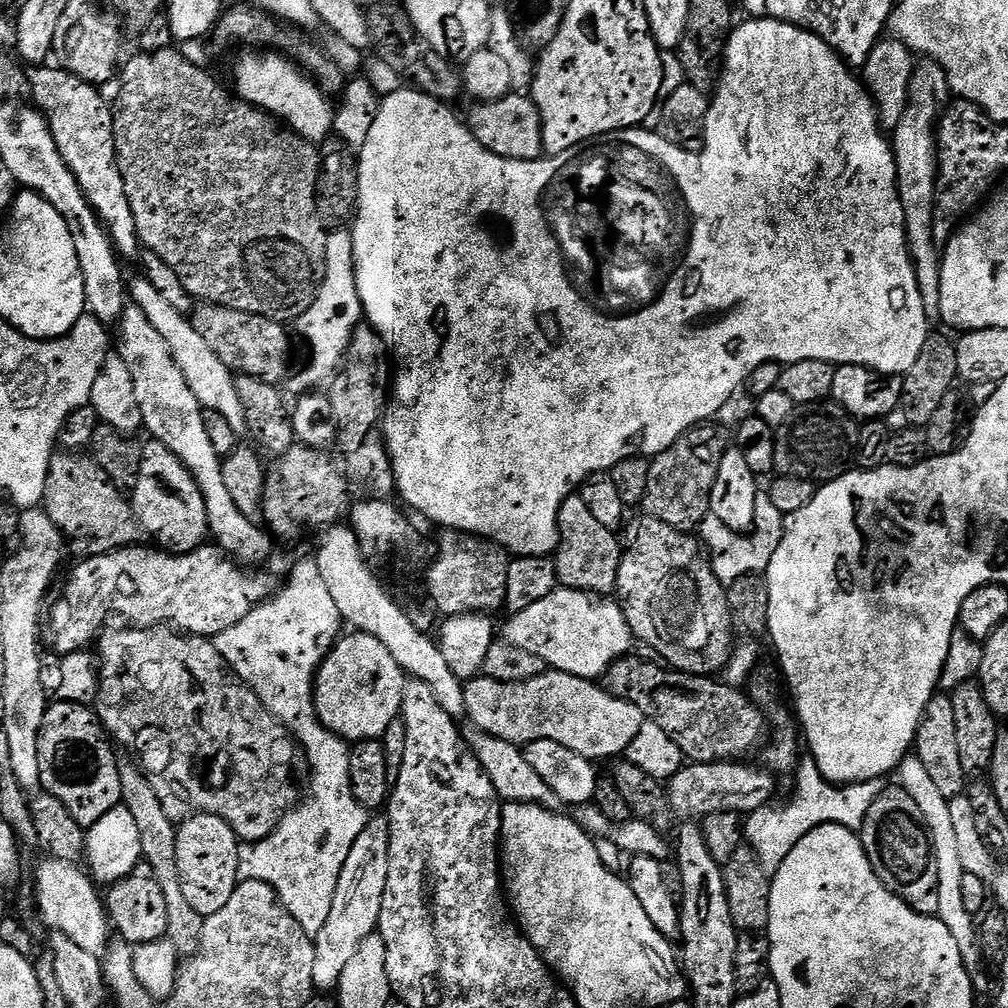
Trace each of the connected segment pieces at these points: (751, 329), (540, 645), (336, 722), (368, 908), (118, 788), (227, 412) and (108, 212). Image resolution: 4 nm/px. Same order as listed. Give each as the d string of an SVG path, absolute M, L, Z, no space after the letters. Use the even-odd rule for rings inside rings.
M748 18L748 19L745 19L745 21L746 21L746 22L745 22L745 24L740 24L740 23L737 23L737 24L736 24L736 25L735 25L735 27L733 27L733 29L732 29L732 32L731 32L731 33L730 33L730 34L729 34L729 35L728 35L728 45L727 45L727 46L726 46L726 50L725 50L725 51L724 51L724 62L723 62L723 65L722 65L722 75L721 75L721 77L720 77L720 79L719 79L719 81L718 81L718 87L717 87L717 88L716 88L716 89L715 89L715 92L714 92L714 99L713 99L713 100L712 100L712 101L711 101L711 103L709 103L709 105L708 105L708 117L707 117L707 118L706 118L706 122L705 122L705 123L704 123L704 134L703 134L703 137L702 137L702 145L703 145L703 144L704 144L704 153L702 153L702 154L701 154L701 156L695 156L695 154L694 154L694 153L692 153L692 150L689 150L689 149L688 149L688 148L687 148L687 147L684 147L684 146L681 146L681 145L679 145L679 144L671 144L671 142L670 142L670 141L669 141L669 140L667 140L667 138L665 138L665 137L664 137L664 136L662 136L662 135L660 135L660 133L659 133L659 131L654 131L654 132L648 132L648 131L647 131L647 130L646 130L646 129L644 129L644 128L642 128L642 127L641 127L641 126L637 126L637 127L634 127L634 128L622 128L622 129L620 129L620 131L619 131L619 132L608 132L608 133L606 133L606 134L605 134L605 135L604 135L604 136L596 136L596 137L595 137L595 138L593 138L593 140L587 140L587 141L586 141L586 142L582 142L582 143L581 143L581 144L579 144L579 145L578 145L578 146L574 146L574 147L573 147L573 148L571 148L571 149L570 149L570 150L566 150L566 151L565 151L565 152L563 152L563 153L562 153L562 154L560 154L560 155L559 155L559 156L550 156L550 155L545 155L545 156L544 156L544 157L543 157L543 158L541 158L541 159L538 159L538 160L511 160L511 159L510 159L510 158L502 158L502 157L501 157L501 156L499 156L499 155L498 155L498 154L494 154L494 153L493 153L493 152L491 152L491 151L490 151L490 150L486 150L486 146L482 146L482 142L478 142L478 138L474 138L474 134L473 134L473 133L472 133L472 132L471 132L471 131L470 131L470 129L469 129L469 128L468 128L468 126L467 126L467 123L465 123L465 121L464 121L464 120L463 120L463 119L461 119L461 117L460 117L460 120L459 120L459 118L458 118L458 117L456 117L456 116L455 116L455 114L454 114L454 113L452 113L452 112L451 112L451 110L450 110L450 109L448 109L448 108L451 108L451 107L449 107L449 105L448 105L448 104L447 104L447 103L444 103L444 102L441 102L441 101L438 101L438 100L436 100L436 99L435 99L435 98L433 98L433 97L432 97L432 96L428 96L428 95L427 95L427 94L426 94L426 93L424 93L424 92L422 92L422 91L419 91L419 90L413 90L413 89L412 89L412 88L411 88L411 87L408 87L408 86L404 86L404 87L401 87L401 89L400 89L400 91L399 91L399 92L391 92L391 93L390 93L390 94L389 94L389 95L388 95L388 96L386 96L386 97L383 97L383 99L381 99L381 100L380 100L380 108L379 108L379 109L378 109L378 110L377 110L377 117L376 117L376 118L374 118L374 126L372 126L372 127L371 127L371 129L370 129L370 136L369 136L369 138L368 138L368 139L366 139L366 144L365 144L365 145L364 145L364 146L362 146L362 148L361 148L361 149L360 149L360 150L359 150L359 152L358 152L358 167L359 167L359 170L360 170L360 173L359 173L359 174L358 174L358 198L357 198L357 199L356 199L356 211L355 211L355 213L354 213L354 223L353 223L353 224L352 224L352 225L351 225L351 228L350 228L350 229L351 229L351 232L352 232L352 236L353 236L353 256L354 256L354 266L355 266L355 267L356 267L356 280L357 280L357 290L358 290L358 294L359 294L359 295L360 295L360 300L361 300L361 306L362 306L362 308L363 308L363 315L364 315L364 316L365 316L365 317L366 317L366 320L367 320L367 323L368 323L368 324L369 324L369 325L371 325L371 327L373 327L373 328L375 328L375 330L376 330L376 333L378 333L378 335L380 335L380 338L381 338L381 341L382 341L382 343L383 343L383 345L384 345L384 347L385 347L385 349L387 349L387 351L388 351L388 352L389 352L389 353L391 353L391 355L392 355L392 352L393 352L393 354L394 354L394 355L396 355L396 356L397 356L397 360L396 360L396 385L394 385L394 386L393 386L393 388L392 388L392 404L391 404L391 400L390 400L390 403L389 403L389 404L388 404L388 405L387 405L387 408L386 408L386 411L385 411L385 412L384 412L384 413L383 413L383 416L382 416L382 435L383 435L383 437L384 437L384 447L385 447L385 448L387 448L387 450L388 450L388 457L389 457L389 458L390 458L390 462L391 462L391 463L392 463L392 473L393 473L393 474L394 474L394 478L395 478L395 479L396 479L396 492L397 492L397 493L398 493L398 496L401 496L401 498L402 498L402 499L404 499L404 500L405 500L405 502L406 502L406 503L408 503L408 504L409 504L409 506L410 506L410 507L412 507L412 508L413 508L413 510L414 510L414 511L416 511L416 512L421 512L421 514L422 514L422 515L424 515L424 516L425 516L425 518L426 518L426 519L428 519L428 520L433 520L433 522L434 522L434 523L436 523L436 524L441 524L441 525L440 525L440 526L439 526L439 527L440 527L440 528L441 528L441 529L444 529L444 530L451 530L451 531L454 531L454 532L458 532L458 533L461 533L461 534L467 534L467 535L470 535L470 536L478 536L478 537L481 537L481 538L483 538L483 539L485 539L485 540L491 540L491 541L492 541L492 543L494 543L494 544L498 544L498 545L500 545L500 547L501 547L501 548L503 548L503 549L505 549L505 550L507 550L507 551L508 551L508 552L509 552L509 553L512 553L512 554L515 554L515 555L516 555L516 556L552 556L552 555L553 555L553 553L555 553L555 550L556 550L556 547L557 547L557 546L558 546L558 545L559 545L559 544L560 544L560 527L559 527L559 526L558 526L558 514L559 514L559 513L560 513L560 507L561 507L561 506L562 506L562 502L563 502L563 501L564 501L564 499L565 499L565 498L566 498L566 497L567 497L567 496L570 496L570 495L573 495L573 493L575 493L575 492L576 492L576 491L577 491L577 489L579 489L579 488L580 488L580 487L581 487L581 485L583 485L583 483L584 483L584 481L585 481L585 480L587 480L587 479L588 479L588 477L590 477L590 476L592 476L592 475L594 475L594 473L596 473L596 472L608 472L608 471L609 471L609 470L611 470L611 468L612 468L612 467L613 467L613 466L614 466L614 465L616 465L616 464L617 464L617 463L618 463L618 462L622 462L622 461L623 461L623 460L625 460L625 459L626 459L626 458L630 458L630 457L631 457L631 456L642 456L642 457L645 457L645 458L651 458L651 457L654 457L654 456L656 456L656 455L657 455L657 454L658 454L658 453L659 453L659 452L661 452L661 451L662 451L662 450L666 450L666 449L667 449L667 448L669 448L669 447L670 447L670 445L672 445L672 443L673 443L673 442L675 442L675 440L677 440L677 438L678 438L678 437L679 437L679 436L681 436L681 434L683 434L683 432L687 432L687 431L688 431L688 429L689 429L689 428L691 428L691 427L693 427L693 426L696 426L696 425L699 425L699 424L700 424L700 423L701 423L701 422L708 422L708 421L711 421L711 420L712 420L712 419L713 419L713 418L716 418L716 417L719 417L719 416L716 416L716 415L718 415L718 414L719 414L719 412L720 412L720 411L722 411L722 410L723 410L723 408L724 408L724 407L726 407L726 406L727 406L727 404L728 404L728 399L730 399L730 398L731 398L731 396L732 396L732 395L734 395L734 394L735 394L735 392L736 392L736 391L738 391L738 390L739 390L739 388L740 388L740 387L742 387L742 386L743 386L743 384L744 384L744 383L746 383L746 382L747 382L747 380L748 380L748 379L750 379L750 378L751 378L751 376L752 376L752 375L754 375L754 374L755 374L755 372L756 372L756 371L758 371L758 370L759 370L759 368L760 368L760 367L762 367L762 366L763 366L763 364L776 364L776 365L775 365L775 366L783 366L783 365L786 365L786 364L793 364L793 363L794 363L794 362L806 362L806 361L807 361L807 360L821 360L821 361L822 361L822 362L830 362L830 363L831 363L831 364L834 364L834 365L837 365L837 366L839 366L839 365L842 365L842 364L857 364L857 365L858 365L858 366L866 366L866 367L867 367L867 368L872 368L872 369L874 369L874 371L876 371L876 372L885 372L885 373L886 373L886 374L890 374L890 375L891 375L891 376L898 376L898 375L901 375L901 374L903 374L903 373L906 373L906 372L908 372L908 371L909 371L909 370L910 370L910 366L914 366L914 362L918 362L918 354L922 354L922 346L926 346L926 342L927 342L927 341L928 341L928 337L929 337L929 335L930 335L930 329L928 329L928 320L930 320L930 314L929 314L929 313L928 313L928 311L927 311L927 310L926 310L926 309L924 309L924 303L923 303L923 302L922 302L922 294L921 294L921 293L920 293L920 291L919 291L919 290L918 290L918 282L917 282L917 281L916 281L916 271L915 271L915 270L914 270L914 266L913 266L913 265L912 265L912 255L910 255L910 253L908 253L908 239L907 239L907 238L906 238L906 214L905 214L905 213L904 213L904 210L903 210L903 208L902 208L902 202L901 202L901 201L900 201L900 190L899 190L899 188L898 188L898 182L897 182L897 181L896 181L896 156L895 156L895 155L894 155L894 153L892 153L892 146L891 146L891 143L890 143L890 140L889 140L889 137L888 137L888 136L887 136L887 135L885 135L885 133L884 133L884 132L883 132L883 131L882 131L882 125L881 125L881 122L880 122L880 118L879 118L879 116L877 116L877 115L876 115L876 103L875 103L875 102L873 102L873 101L872 101L872 96L871 96L871 95L870 95L870 93L868 93L868 89L867 89L867 88L865 88L865 87L864 87L864 85L863 85L863 83L862 83L862 80L861 80L861 77L860 77L860 76L859 76L859 75L856 75L856 74L853 74L853 73L852 73L852 72L851 72L851 71L850 71L850 68L849 68L849 65L847 65L847 64L845 64L845 62L844 62L844 60L843 60L843 59L842 59L842 57L841 57L841 56L840 56L840 55L838 55L838 53L837 53L837 52L836 52L836 50L835 50L835 48L831 48L831 46L829 46L829 44L827 44L827 42L825 42L825 41L824 41L824 40L823 40L823 39L822 39L822 38L818 38L818 37L817 37L817 36L815 36L815 35L814 35L814 34L813 34L813 32L807 32L807 31L806 31L806 29L804 29L804 28L799 28L799 27L798 27L798 26L794 26L794 25L793 25L793 24L787 24L787 23L786 23L786 22L782 22L782 21L781 21L781 20L757 20L757 19L755 19L755 18ZM491 220L493 220L493 222L494 222L494 223L496 223L496 224L505 224L505 226L506 226L506 227L508 227L508 232L509 232L509 234L510 234L510 235L512 235L512 241L510 241L510 242L509 242L509 244L508 244L508 240L507 240L507 238L506 238L506 237L504 237L504 236L500 236L500 232L499 232L499 230L498 230L498 229L496 229L496 228L491 228L491 226L490 226L490 225L488 225L488 223L490 223L490 222L491 222Z
M558 586L550 594L546 594L546 598L534 602L534 606L526 606L526 610L511 613L507 618L509 620L505 622L502 632L502 639L506 643L518 646L518 650L526 650L529 654L538 654L538 658L542 658L549 669L574 674L583 680L599 681L614 661L621 660L633 651L634 637L626 622L623 607L615 599L590 592Z
M349 631L336 641L328 657L321 663L316 673L316 717L330 729L335 736L341 736L346 742L361 740L380 740L384 731L400 716L400 707L404 701L404 685L406 677L402 666L394 662L390 650L378 642L378 638L370 638L365 632Z
M373 817L358 834L353 849L338 878L338 890L334 890L334 902L330 902L330 918L326 926L314 937L314 985L321 993L328 994L339 985L342 970L346 970L354 950L377 931L382 914L382 894L386 894L389 874L389 822L387 817Z
M57 699L49 703L42 718L42 730L38 734L38 770L40 771L40 788L54 794L74 814L74 822L84 829L90 829L100 818L105 817L122 804L121 761L116 761L112 753L113 745L104 731L99 716L89 705L75 704Z
M137 278L133 284L131 281L130 300L142 310L142 314L146 314L146 318L150 318L154 330L158 330L158 334L162 334L165 339L166 346L170 346L170 354L174 362L178 362L178 370L182 370L182 378L186 378L186 386L194 390L194 398L198 398L201 408L222 414L222 418L226 418L226 422L234 426L236 433L247 433L246 410L242 408L242 398L238 398L236 376L226 366L226 362L222 362L222 358L218 358L218 354L210 350L206 338L202 338L202 334L194 330L191 319L185 313L174 310L174 306L168 305L162 299L162 294L158 294L158 290L154 290L154 286L150 286L150 282L143 278Z
M34 66L27 71L31 101L45 115L59 153L74 174L84 197L101 219L117 255L125 261L137 261L142 254L142 245L134 212L130 210L129 198L125 195L125 180L117 164L113 107L95 85L85 82L63 67L50 67Z

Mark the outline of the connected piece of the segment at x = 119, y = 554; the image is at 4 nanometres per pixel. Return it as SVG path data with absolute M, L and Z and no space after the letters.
M201 546L181 556L163 550L151 552L148 548L140 547L119 548L116 552L81 559L77 563L80 565L69 574L68 581L64 584L64 593L56 601L51 601L50 611L46 616L47 635L48 632L52 635L52 644L60 651L61 657L72 652L85 651L89 647L88 643L92 639L93 643L101 635L105 627L103 624L111 616L121 616L122 619L129 620L129 625L137 628L171 626L190 636L211 638L222 634L222 630L230 630L230 626L242 622L242 618L253 612L257 604L269 599L278 588L270 573L260 572L264 570L245 570L215 547L212 549L208 548L209 546Z

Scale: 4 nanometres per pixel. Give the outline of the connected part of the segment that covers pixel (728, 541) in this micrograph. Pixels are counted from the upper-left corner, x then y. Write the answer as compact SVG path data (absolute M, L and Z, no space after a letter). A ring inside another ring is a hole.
M760 490L756 493L756 523L751 531L745 534L730 530L730 526L726 526L722 518L710 514L700 523L698 540L711 563L714 574L727 586L743 576L767 573L770 558L774 558L774 550L778 550L784 537L785 527L785 513L780 512L778 506L774 506L767 491Z

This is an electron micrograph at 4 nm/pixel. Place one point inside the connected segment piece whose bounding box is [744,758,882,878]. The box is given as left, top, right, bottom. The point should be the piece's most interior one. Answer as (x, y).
(771, 832)

